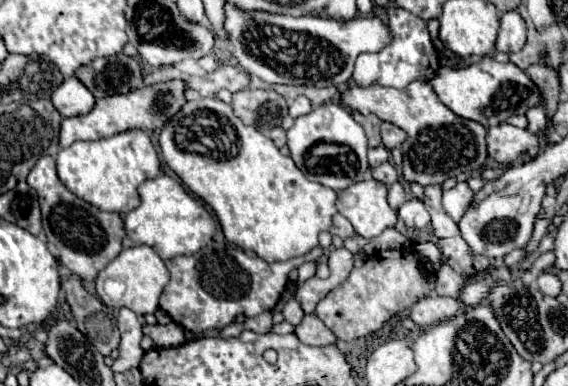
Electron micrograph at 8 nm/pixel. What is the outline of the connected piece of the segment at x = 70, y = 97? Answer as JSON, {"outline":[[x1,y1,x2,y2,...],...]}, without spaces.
{"outline":[[67,78,51,96,53,106,57,108,57,112,63,118,69,116,81,116,87,114,93,106,95,106,95,98,93,94,75,78]]}

